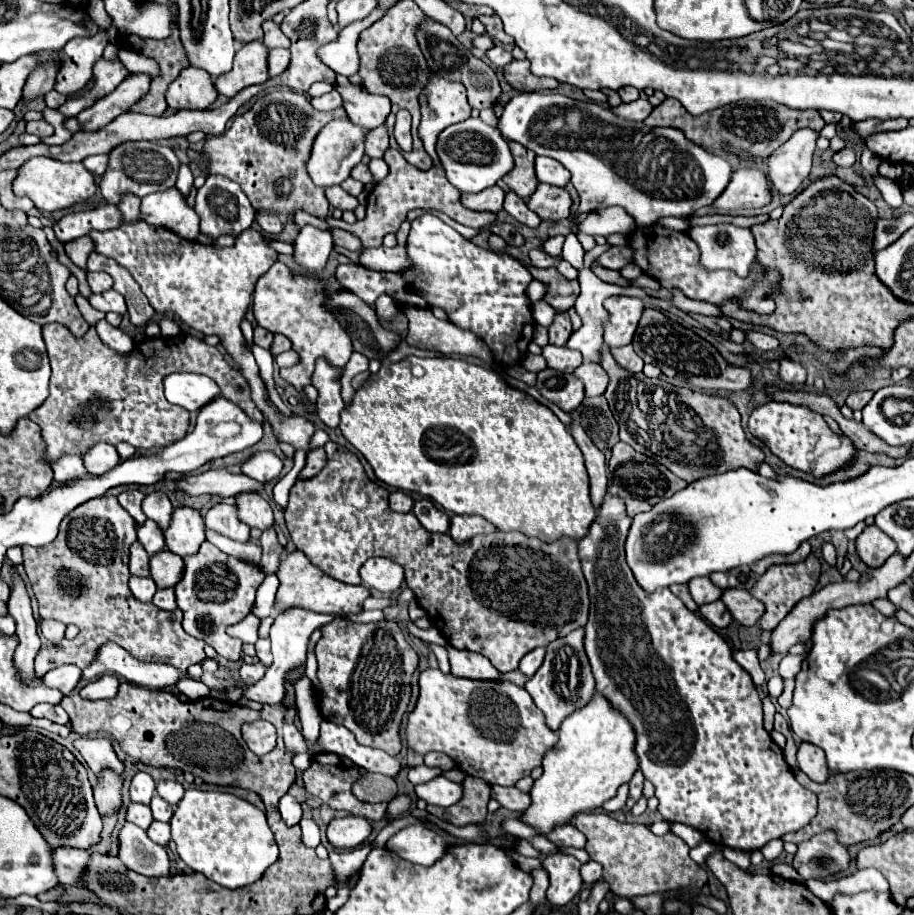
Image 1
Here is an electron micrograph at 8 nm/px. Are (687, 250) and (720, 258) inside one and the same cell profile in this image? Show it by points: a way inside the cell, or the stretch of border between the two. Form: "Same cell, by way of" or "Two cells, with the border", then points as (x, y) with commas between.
Two cells, with the border (688, 232), (691, 239), (699, 246), (700, 266), (708, 270), (728, 269), (741, 277)

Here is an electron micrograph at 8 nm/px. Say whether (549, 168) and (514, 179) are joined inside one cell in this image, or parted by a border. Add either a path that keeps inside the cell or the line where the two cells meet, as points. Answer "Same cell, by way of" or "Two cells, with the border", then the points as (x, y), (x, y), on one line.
Two cells, with the border (536, 156), (535, 171), (537, 179), (540, 182)

